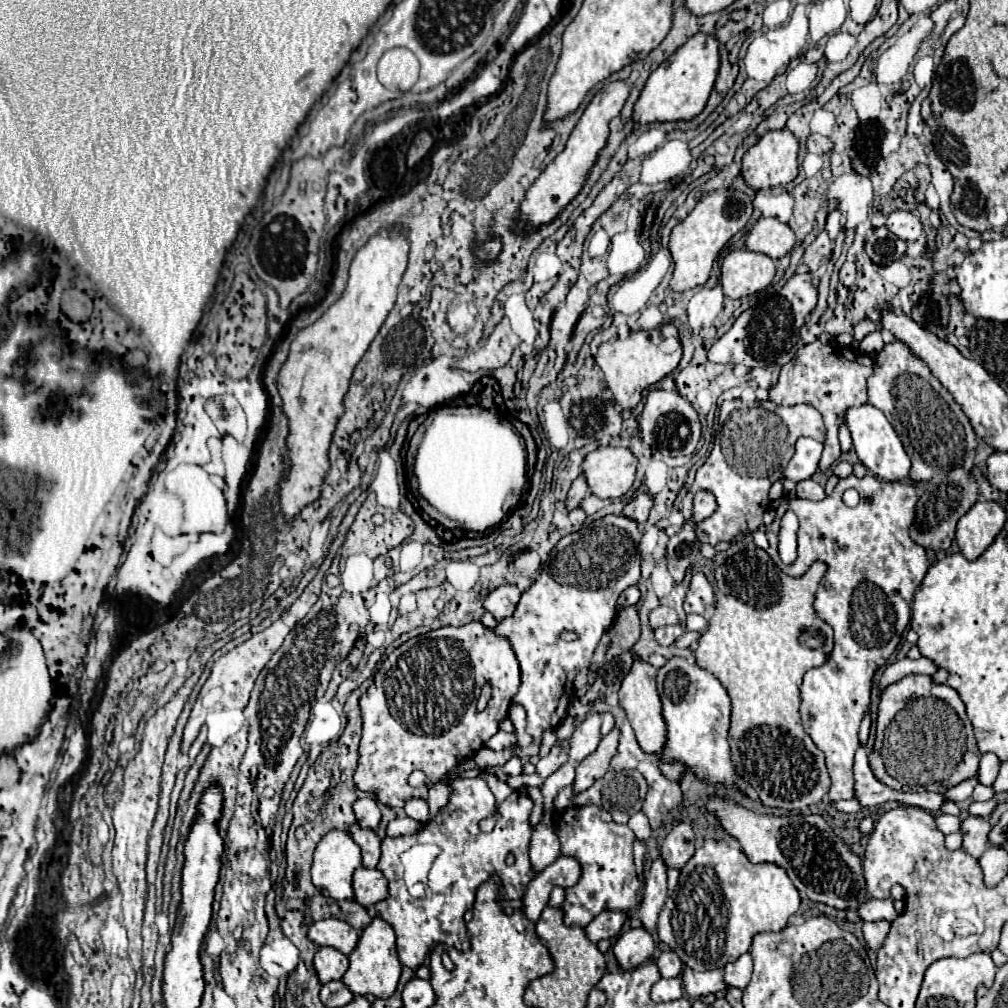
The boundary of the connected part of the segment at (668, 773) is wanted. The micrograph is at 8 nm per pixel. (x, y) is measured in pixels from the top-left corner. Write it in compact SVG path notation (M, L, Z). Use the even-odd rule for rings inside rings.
M667 761L667 763L659 763L659 769L661 773L669 779L669 781L675 781L675 783L681 783L683 781L683 775L687 771L687 767L683 763L677 763L677 761Z

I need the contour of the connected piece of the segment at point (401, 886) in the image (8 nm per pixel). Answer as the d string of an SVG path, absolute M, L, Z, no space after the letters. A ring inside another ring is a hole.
M475 777L475 779L455 779L451 783L451 795L447 805L441 809L441 813L435 817L435 821L427 827L423 825L417 833L413 835L401 835L401 837L385 837L381 843L381 859L377 869L387 877L389 881L389 899L379 901L375 905L377 915L381 919L385 919L395 935L397 935L397 953L399 953L399 961L411 969L417 969L419 965L423 965L425 955L431 951L433 945L437 943L449 943L455 945L457 949L467 949L467 933L465 933L465 923L463 923L463 915L465 911L469 911L473 907L475 901L475 893L477 887L487 881L491 875L499 875L499 879L503 881L503 895L505 899L521 899L525 889L527 889L527 881L531 881L531 877L537 877L537 871L531 865L529 859L529 845L531 845L531 837L535 827L529 823L531 811L533 811L533 799L527 793L511 793L499 813L501 819L497 821L495 829L491 833L481 833L479 831L479 821L489 817L495 811L495 795L491 793L489 785L485 779ZM513 853L515 855L515 863L509 867L505 865L505 857Z

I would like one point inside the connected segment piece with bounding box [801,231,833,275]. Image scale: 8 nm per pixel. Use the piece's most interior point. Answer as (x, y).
(819, 252)

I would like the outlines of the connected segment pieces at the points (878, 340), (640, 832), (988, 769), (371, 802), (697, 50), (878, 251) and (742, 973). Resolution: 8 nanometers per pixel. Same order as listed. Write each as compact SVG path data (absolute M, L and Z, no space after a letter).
M873 332L868 334L860 343L859 351L866 355L874 355L884 347L884 341L881 332Z
M639 811L639 813L635 813L631 819L629 819L629 829L637 835L637 839L641 839L641 841L647 841L649 839L649 835L651 835L651 827L649 827L649 821L647 821L647 817Z
M985 753L983 757L981 757L981 765L979 765L979 783L981 785L987 785L987 787L991 787L993 783L995 783L995 777L999 775L999 759L993 755L993 753Z
M371 797L357 799L355 805L353 805L353 811L355 811L357 823L361 827L367 827L367 829L373 829L373 831L379 827L381 811L379 811L379 805L377 805L375 799L371 799Z
M697 33L695 37L691 37L667 61L663 61L661 67L657 67L651 73L645 89L641 91L641 97L635 103L633 121L643 125L643 123L655 123L655 121L661 123L661 121L691 119L699 115L715 85L719 61L721 61L719 41L715 41L715 37L707 33Z
M875 229L875 237L867 243L865 249L869 253L869 259L875 265L889 265L905 255L907 243L899 237L895 237L891 231Z
M745 953L735 963L725 965L725 977L723 979L725 979L727 987L745 989L751 981L751 971L753 971L753 961L751 961L751 955Z

